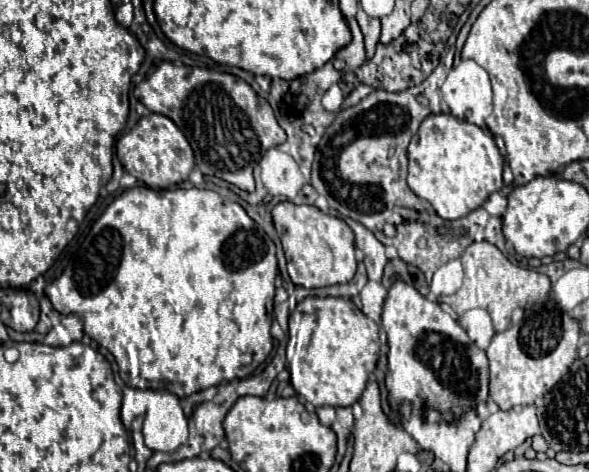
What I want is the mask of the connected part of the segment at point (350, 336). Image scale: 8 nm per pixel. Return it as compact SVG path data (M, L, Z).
M307 297L297 303L288 324L287 369L295 391L313 407L351 407L363 393L369 375L375 371L379 357L379 329L365 317L351 299L343 297Z

